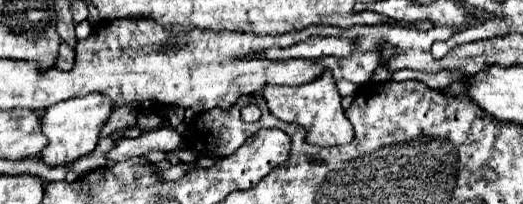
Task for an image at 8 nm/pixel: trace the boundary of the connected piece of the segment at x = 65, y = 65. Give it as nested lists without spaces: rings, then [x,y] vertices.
[[[61,43],[61,49],[59,49],[59,59],[57,59],[57,67],[59,69],[65,69],[69,71],[73,67],[73,61],[75,61],[75,49],[69,45],[69,43]]]

